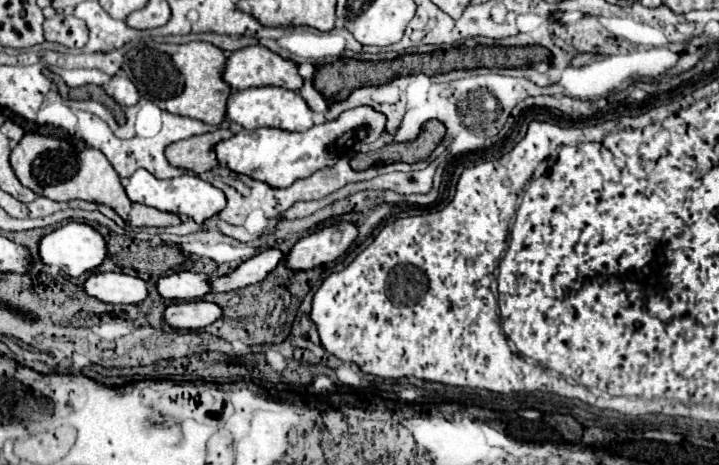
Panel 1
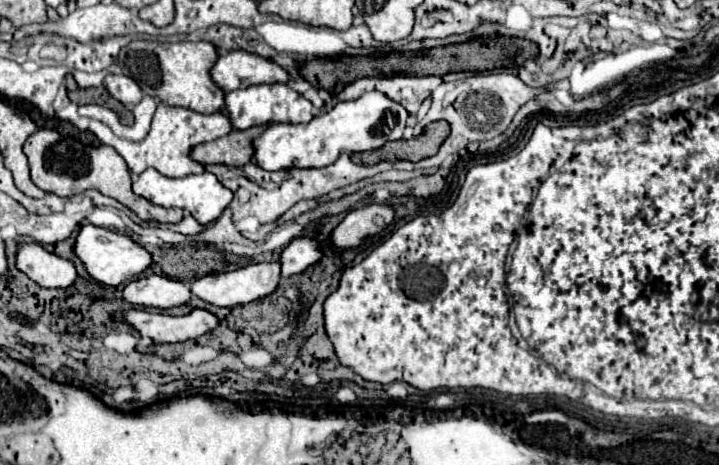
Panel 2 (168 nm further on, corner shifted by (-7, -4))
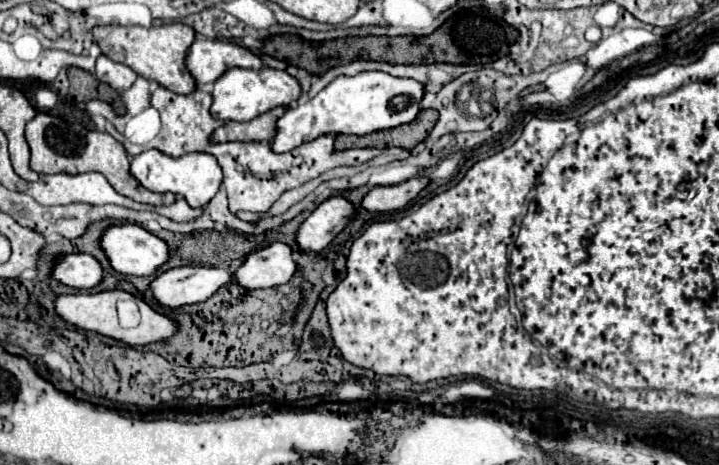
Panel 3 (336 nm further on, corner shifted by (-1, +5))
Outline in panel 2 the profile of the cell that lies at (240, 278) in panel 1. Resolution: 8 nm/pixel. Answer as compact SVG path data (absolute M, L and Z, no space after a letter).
M295 238L283 252L281 252L281 278L289 278L293 274L301 274L307 266L315 264L321 258L317 250L317 242L311 238Z

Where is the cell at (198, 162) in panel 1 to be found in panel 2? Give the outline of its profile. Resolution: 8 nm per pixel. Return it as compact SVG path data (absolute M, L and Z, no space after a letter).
M255 126L249 130L233 130L227 136L221 136L213 142L197 144L191 150L191 158L201 164L225 164L231 168L243 166L253 156L251 142L261 136L267 126Z

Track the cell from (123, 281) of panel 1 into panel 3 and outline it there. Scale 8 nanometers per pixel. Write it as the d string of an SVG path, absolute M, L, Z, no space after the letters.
M189 265L161 273L151 281L151 293L163 307L175 309L201 303L229 283L233 283L233 273L229 269Z

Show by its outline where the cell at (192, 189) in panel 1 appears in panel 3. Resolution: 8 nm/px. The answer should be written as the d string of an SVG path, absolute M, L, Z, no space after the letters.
M147 149L133 157L131 173L145 189L155 191L155 193L167 193L167 191L179 193L195 209L205 207L215 197L215 193L221 187L221 179L223 179L217 159L211 153L201 153L201 151L187 153L183 157L169 157L161 153L159 149Z

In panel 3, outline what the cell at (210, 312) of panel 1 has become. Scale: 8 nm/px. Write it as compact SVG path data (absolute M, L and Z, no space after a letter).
M103 291L103 293L75 293L59 295L55 299L55 311L67 323L101 333L105 337L123 341L127 345L147 345L155 341L165 341L177 331L177 323L163 313L151 309L145 301L133 297L127 291Z

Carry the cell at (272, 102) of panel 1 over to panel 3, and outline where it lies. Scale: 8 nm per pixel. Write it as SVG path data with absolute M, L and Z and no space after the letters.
M233 67L225 71L213 85L213 105L211 105L211 115L221 121L251 121L257 115L279 107L279 105L289 105L301 95L301 87L295 77L291 77L287 71L279 71L273 67L265 67L259 71L253 69L239 69Z

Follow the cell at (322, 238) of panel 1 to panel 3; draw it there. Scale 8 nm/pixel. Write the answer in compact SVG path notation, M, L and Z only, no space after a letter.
M415 177L409 181L403 181L399 185L389 187L373 187L365 199L363 207L369 211L397 211L403 209L411 199L415 199L427 185L431 183L431 177Z

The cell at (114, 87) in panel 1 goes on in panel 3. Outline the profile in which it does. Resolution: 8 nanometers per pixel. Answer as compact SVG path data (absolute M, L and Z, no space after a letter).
M99 55L99 57L97 57L95 77L97 77L99 81L111 85L111 87L117 89L117 91L125 91L125 89L129 89L129 87L135 83L137 73L135 73L131 67L123 65L123 63L115 63L115 61L111 61L109 57Z

